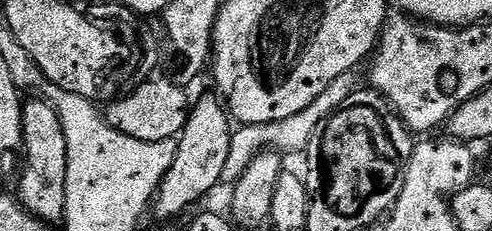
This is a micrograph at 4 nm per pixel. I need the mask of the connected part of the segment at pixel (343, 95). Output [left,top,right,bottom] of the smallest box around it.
[208,73,361,212]

